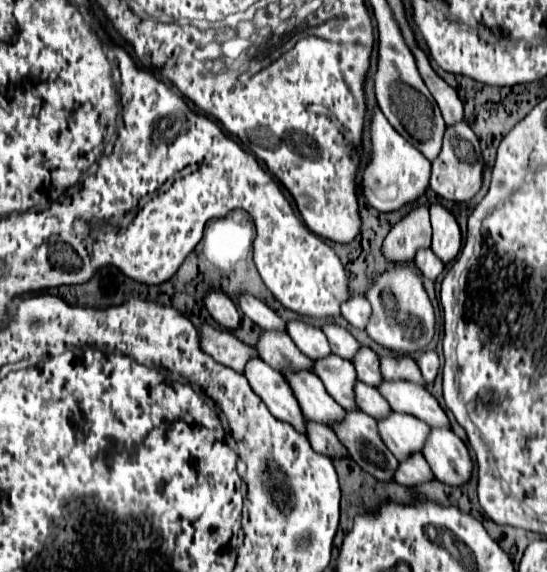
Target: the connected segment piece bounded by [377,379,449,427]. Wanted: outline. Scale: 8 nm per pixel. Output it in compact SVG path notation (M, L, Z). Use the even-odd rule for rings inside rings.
M383 379L381 387L377 389L387 399L393 411L415 415L431 427L449 427L449 419L439 407L439 401L423 385Z

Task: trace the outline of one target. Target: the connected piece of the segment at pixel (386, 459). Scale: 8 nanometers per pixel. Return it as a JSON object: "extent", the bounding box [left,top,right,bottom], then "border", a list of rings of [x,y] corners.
{"extent":[329,409,399,481],"border":[[[351,409],[345,411],[345,417],[341,421],[331,423],[329,427],[335,431],[343,447],[349,451],[351,459],[361,469],[365,469],[379,481],[393,479],[393,471],[397,469],[399,461],[381,441],[373,417],[369,417],[361,409]]]}

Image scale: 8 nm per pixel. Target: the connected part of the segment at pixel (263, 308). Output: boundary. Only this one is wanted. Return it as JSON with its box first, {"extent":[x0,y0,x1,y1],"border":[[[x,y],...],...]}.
{"extent":[237,293,285,331],"border":[[[241,293],[241,295],[237,295],[237,301],[239,301],[243,315],[247,315],[261,329],[267,329],[267,331],[269,329],[285,329],[285,321],[257,297],[253,297],[249,293]]]}

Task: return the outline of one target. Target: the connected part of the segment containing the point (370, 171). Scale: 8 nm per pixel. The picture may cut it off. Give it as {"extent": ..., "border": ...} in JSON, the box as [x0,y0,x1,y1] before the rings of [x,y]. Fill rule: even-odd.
{"extent":[359,103,431,211],"border":[[[373,103],[369,111],[371,111],[371,125],[369,125],[371,151],[369,151],[365,165],[361,165],[359,169],[361,193],[369,207],[377,211],[395,211],[425,193],[425,189],[429,187],[431,163],[417,147],[409,145],[409,141],[405,141],[393,129],[393,125],[385,119],[377,103]]]}

